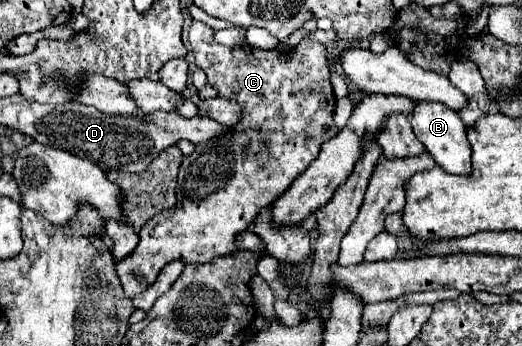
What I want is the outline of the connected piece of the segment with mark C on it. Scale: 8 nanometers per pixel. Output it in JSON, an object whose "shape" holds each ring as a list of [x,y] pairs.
{"shape":[[[192,21],[190,45],[194,51],[196,65],[204,69],[208,85],[218,89],[224,99],[234,99],[242,105],[242,121],[230,129],[230,135],[212,143],[198,143],[194,153],[184,157],[178,181],[176,181],[176,205],[148,219],[140,229],[140,243],[136,251],[116,263],[118,277],[126,295],[138,295],[154,283],[160,269],[172,259],[184,259],[186,263],[210,263],[216,257],[236,253],[236,237],[250,227],[258,211],[268,203],[276,201],[292,181],[318,157],[320,145],[332,139],[338,129],[332,121],[336,97],[330,85],[330,69],[326,61],[326,47],[318,41],[304,39],[290,55],[280,57],[276,51],[264,51],[254,47],[224,47],[214,41],[214,31],[202,23]]]}

